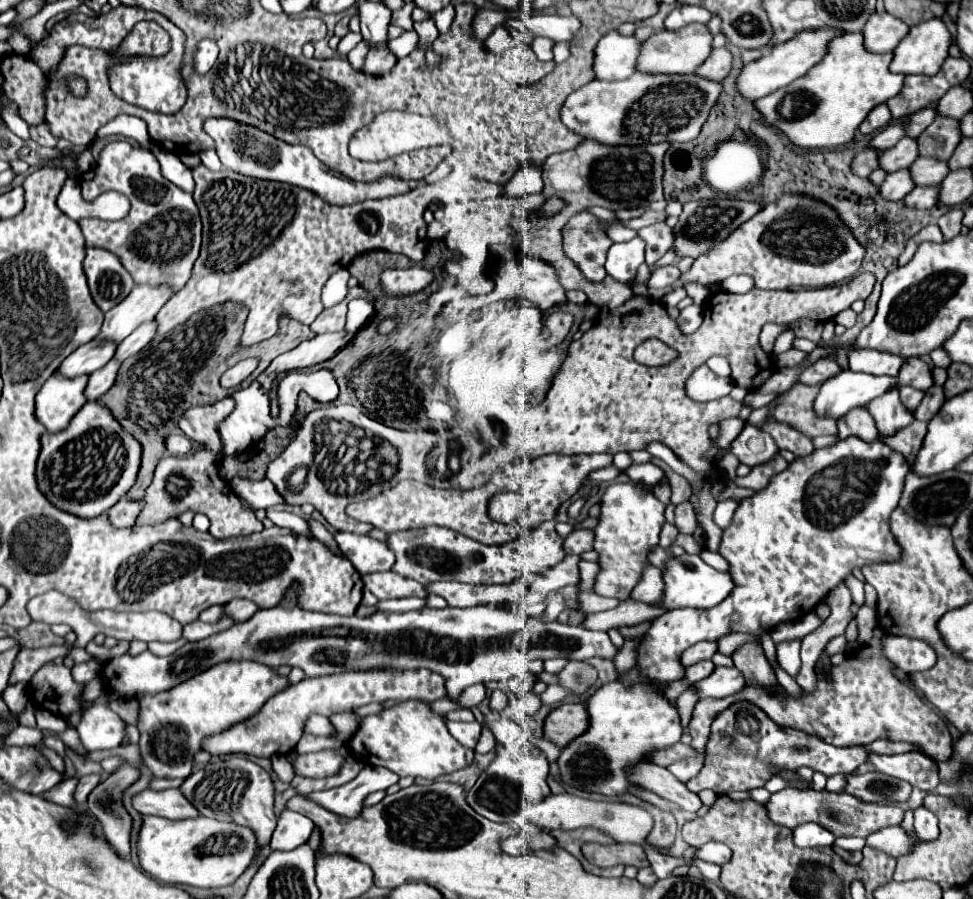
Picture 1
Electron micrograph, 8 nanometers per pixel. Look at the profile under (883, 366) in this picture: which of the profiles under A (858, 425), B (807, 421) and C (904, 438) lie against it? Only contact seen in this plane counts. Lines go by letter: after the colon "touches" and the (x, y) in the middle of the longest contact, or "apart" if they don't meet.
A: apart
B: apart
C: apart

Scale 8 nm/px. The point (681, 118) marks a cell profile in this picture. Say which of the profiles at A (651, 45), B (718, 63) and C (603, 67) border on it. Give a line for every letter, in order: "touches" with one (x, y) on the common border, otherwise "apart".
A: touches (664, 74)
B: touches (706, 78)
C: touches (614, 80)

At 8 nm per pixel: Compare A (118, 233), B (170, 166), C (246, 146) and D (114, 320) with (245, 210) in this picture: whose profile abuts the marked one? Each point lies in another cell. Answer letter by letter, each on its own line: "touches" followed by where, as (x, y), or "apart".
A: touches (200, 244)
B: touches (193, 179)
C: touches (318, 195)
D: touches (161, 307)

